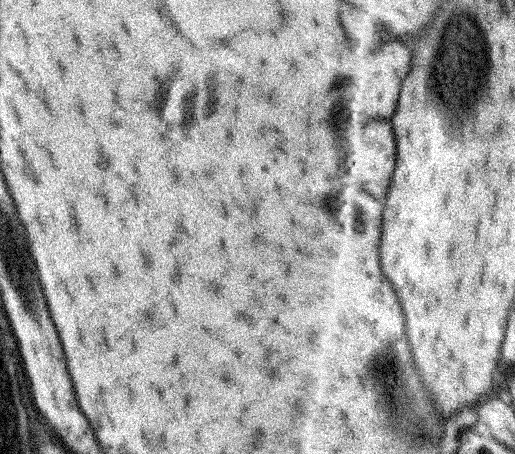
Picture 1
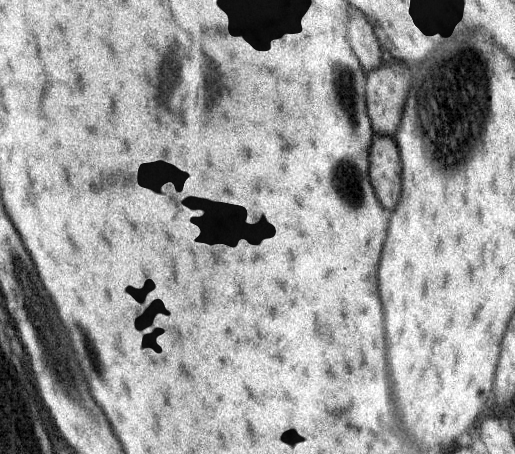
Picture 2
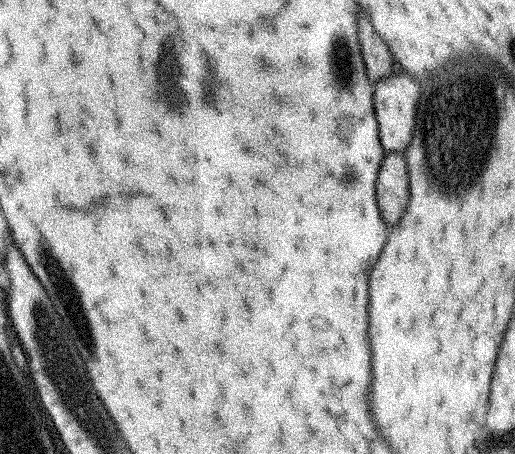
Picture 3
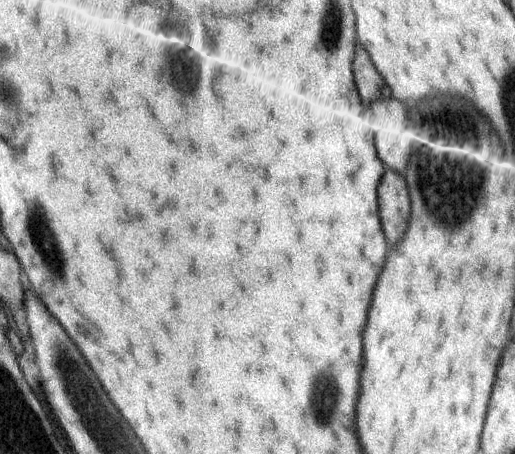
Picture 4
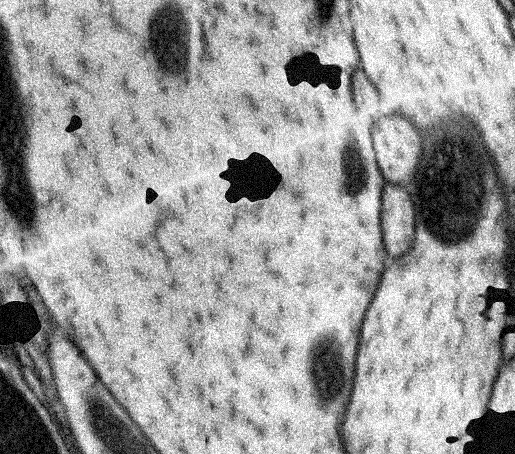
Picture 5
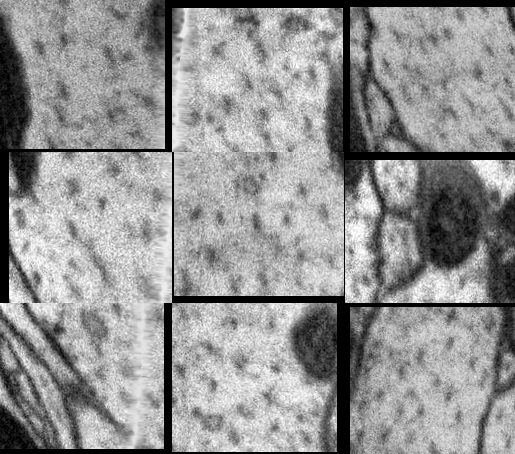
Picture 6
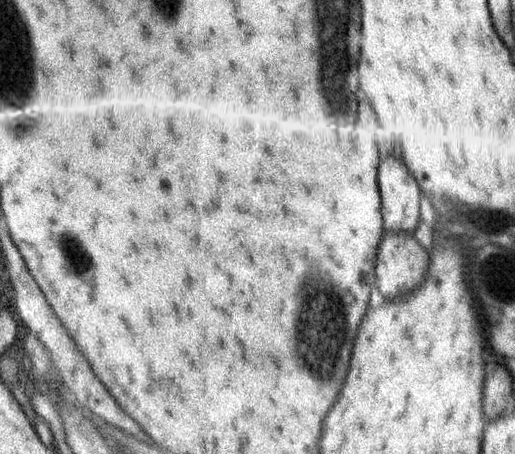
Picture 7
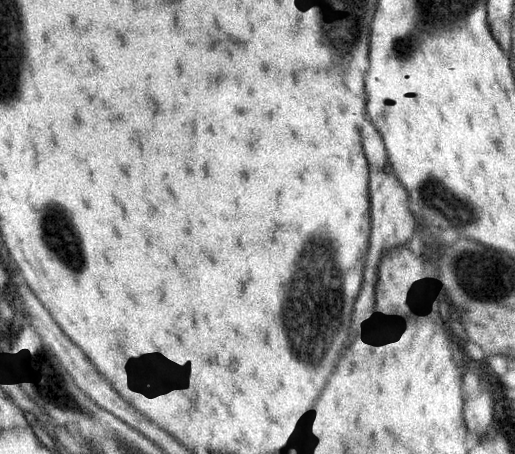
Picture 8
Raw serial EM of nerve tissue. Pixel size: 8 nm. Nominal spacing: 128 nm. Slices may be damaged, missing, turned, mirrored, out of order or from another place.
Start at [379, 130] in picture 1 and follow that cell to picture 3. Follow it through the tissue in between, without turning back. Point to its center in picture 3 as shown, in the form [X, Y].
[395, 178]

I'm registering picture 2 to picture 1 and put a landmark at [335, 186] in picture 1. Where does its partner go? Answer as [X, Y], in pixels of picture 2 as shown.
[342, 171]

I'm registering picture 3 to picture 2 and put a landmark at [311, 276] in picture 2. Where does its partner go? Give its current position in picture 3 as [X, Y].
[308, 274]

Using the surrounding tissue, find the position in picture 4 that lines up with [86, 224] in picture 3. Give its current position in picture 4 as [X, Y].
[90, 229]

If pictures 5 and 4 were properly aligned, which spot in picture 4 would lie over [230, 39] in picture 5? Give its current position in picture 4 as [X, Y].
[232, 36]

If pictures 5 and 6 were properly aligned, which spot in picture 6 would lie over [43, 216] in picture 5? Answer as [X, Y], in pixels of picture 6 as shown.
[54, 219]

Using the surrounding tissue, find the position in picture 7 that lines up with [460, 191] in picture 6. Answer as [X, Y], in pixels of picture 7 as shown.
[460, 196]

